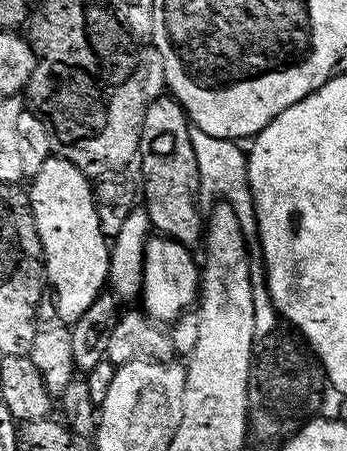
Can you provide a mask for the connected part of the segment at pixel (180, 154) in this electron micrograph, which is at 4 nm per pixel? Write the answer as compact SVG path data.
M164 96L158 101L148 102L143 119L139 154L139 166L141 165L141 173L145 176L143 205L148 209L153 228L160 236L186 247L200 246L207 221L203 213L201 217L201 209L197 206L201 180L199 163L195 163L195 147L189 134L191 122L180 103L173 100L172 96Z

